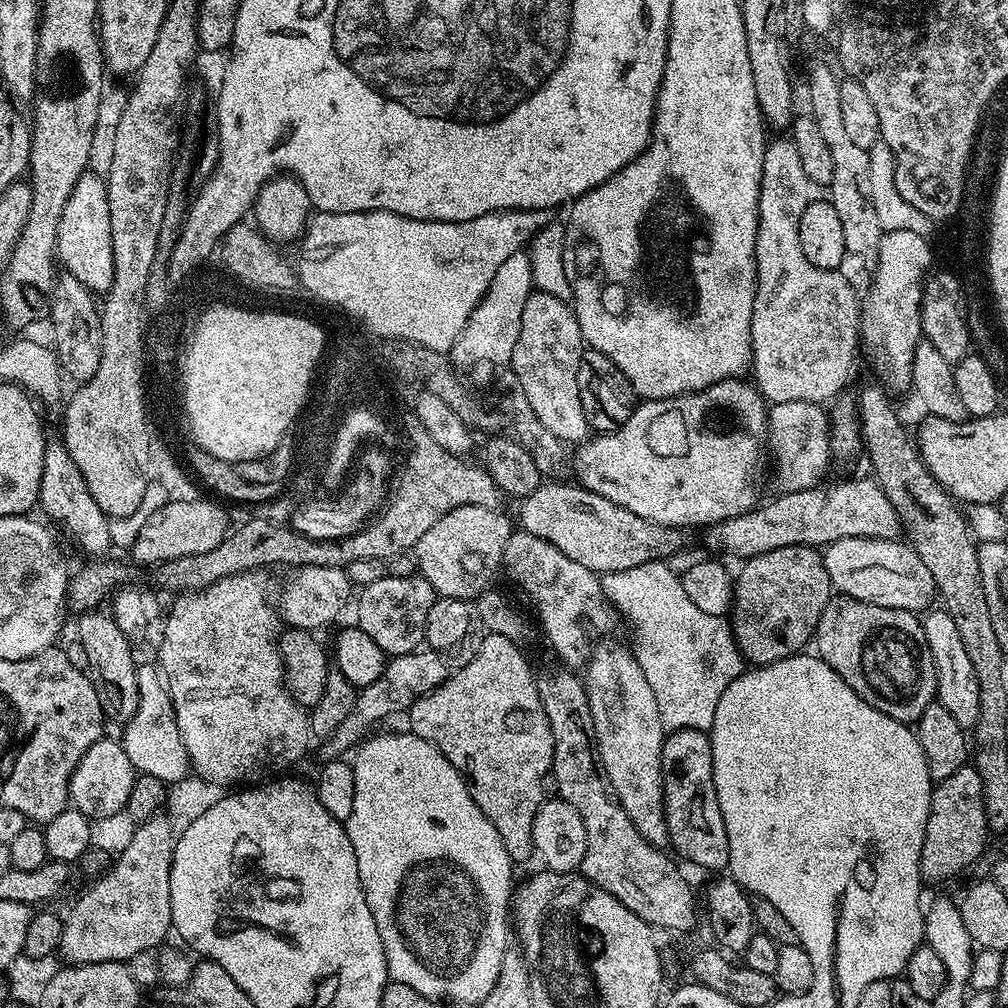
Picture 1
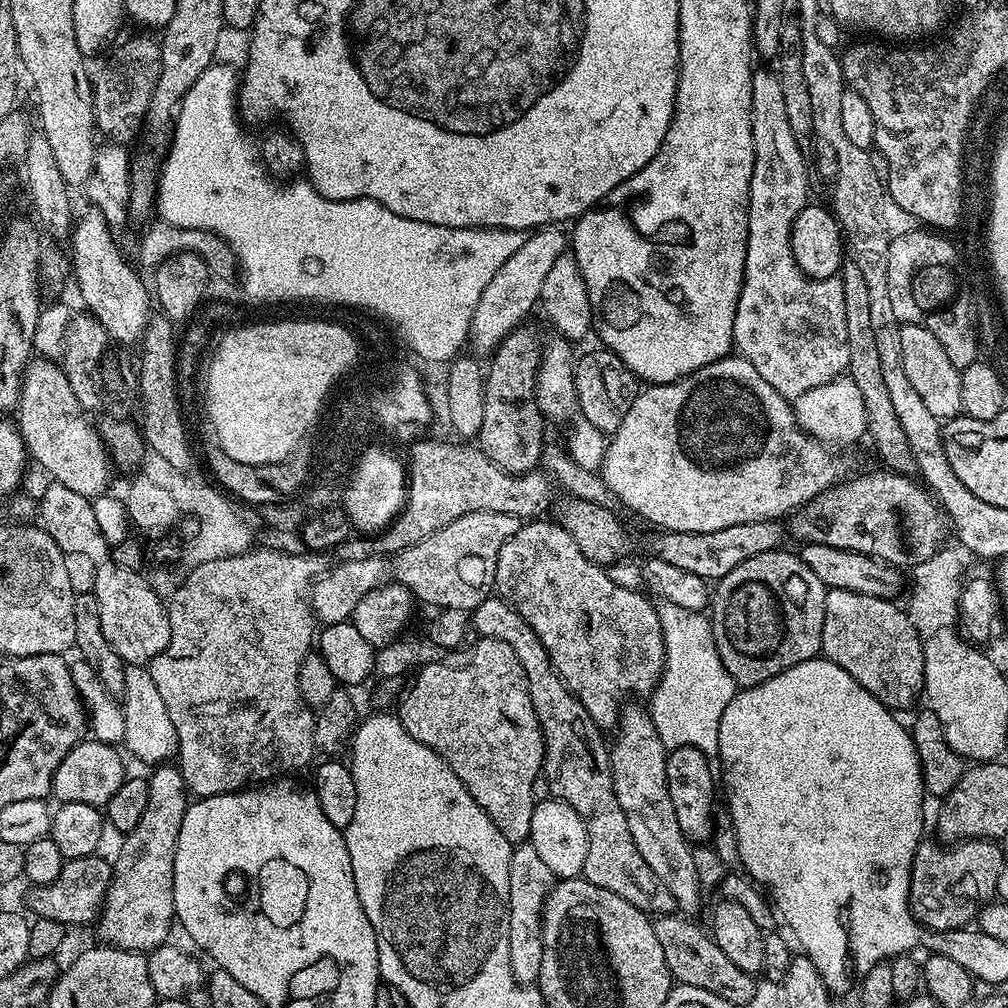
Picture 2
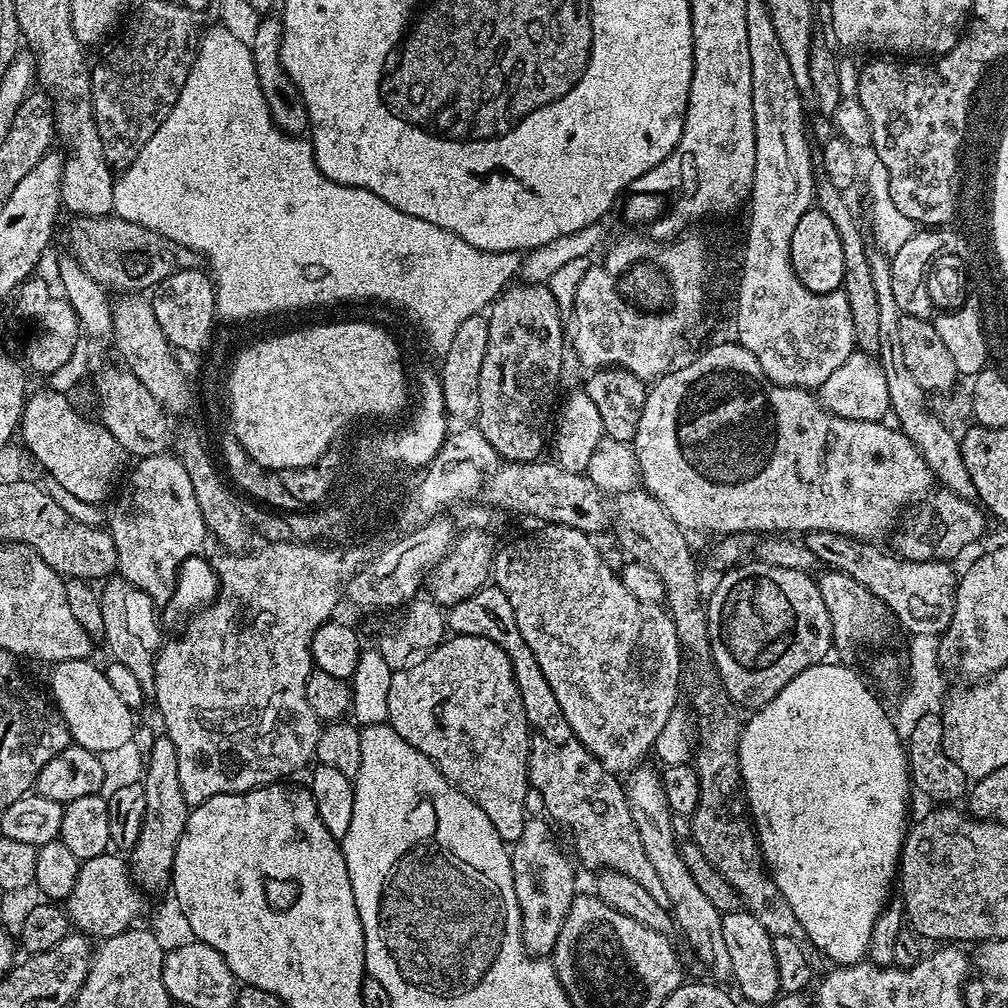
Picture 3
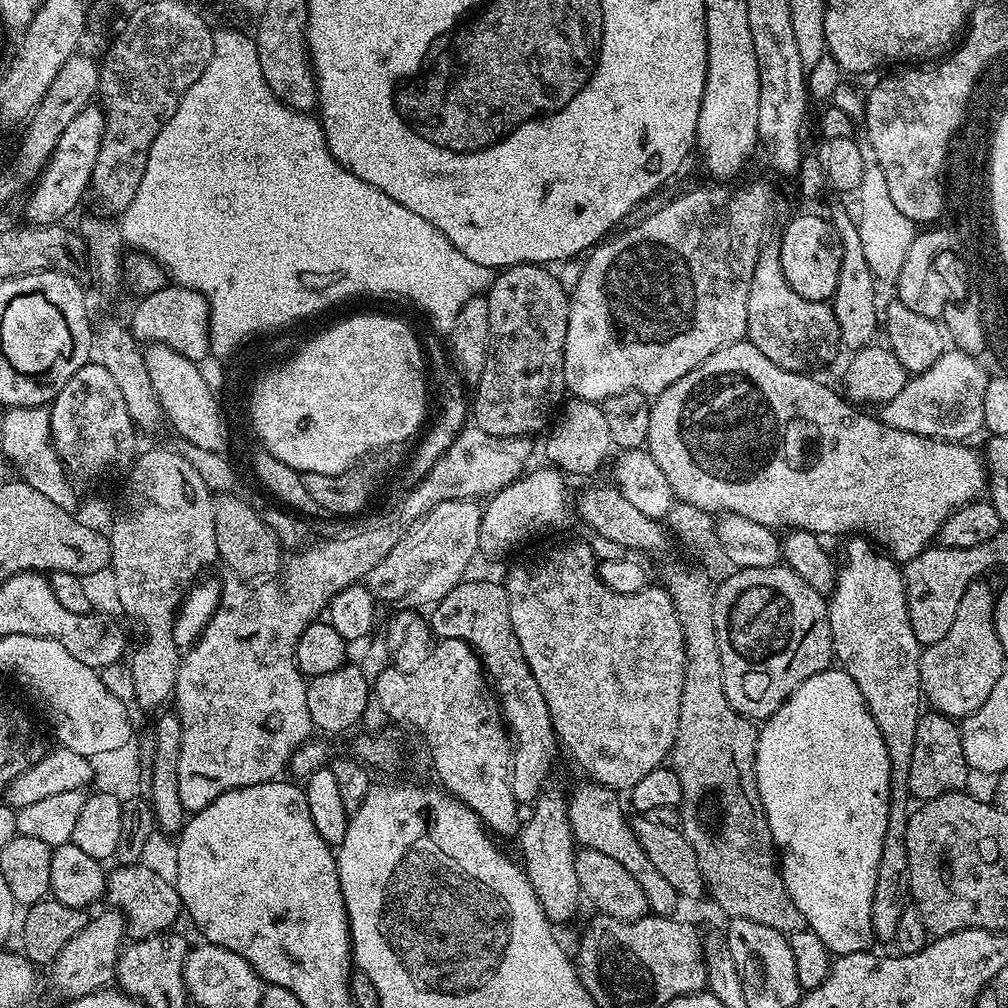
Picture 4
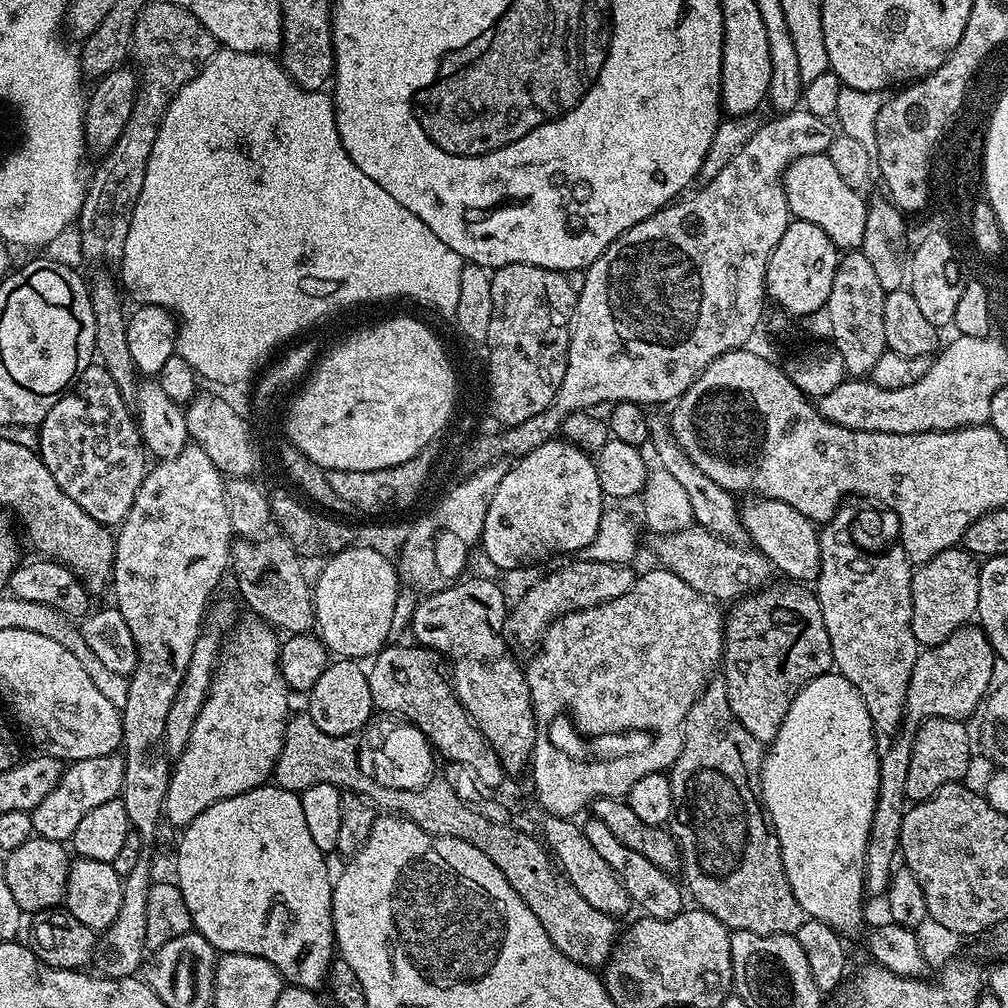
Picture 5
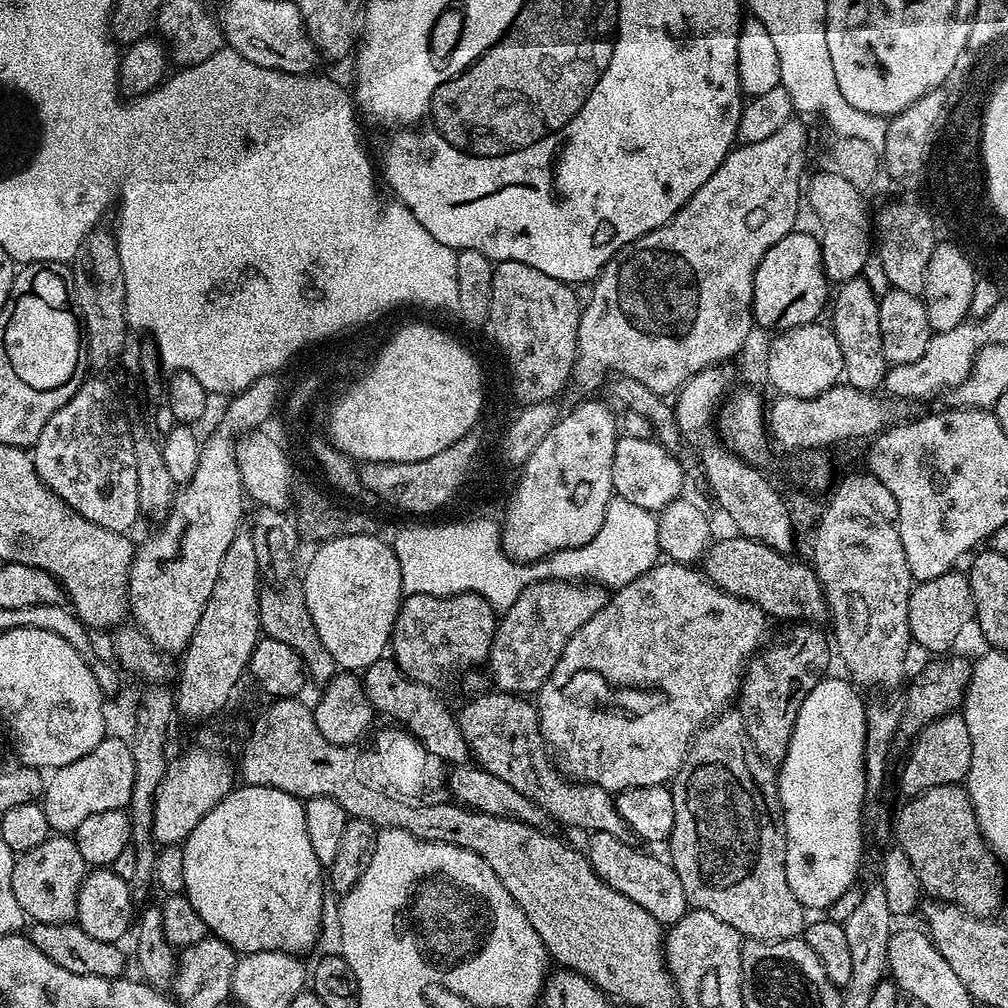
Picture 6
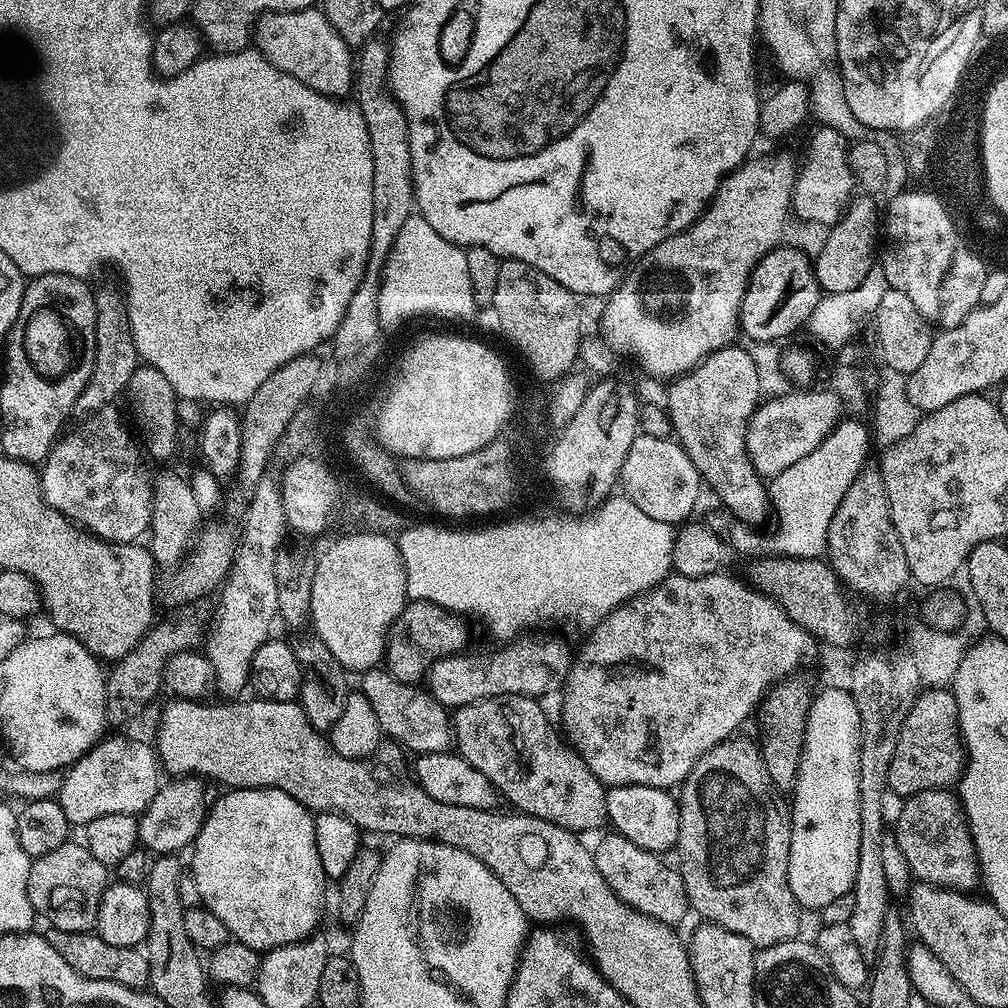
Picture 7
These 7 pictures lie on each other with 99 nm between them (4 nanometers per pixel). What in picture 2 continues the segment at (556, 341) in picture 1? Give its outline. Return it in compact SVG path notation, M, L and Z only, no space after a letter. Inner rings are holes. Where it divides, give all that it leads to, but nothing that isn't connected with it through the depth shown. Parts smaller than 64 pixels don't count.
M553 335L553 340L543 345L540 353L540 369L536 372L536 401L541 414L549 421L572 420L572 429L568 432L566 449L578 466L596 472L604 461L604 452L608 449L605 433L599 432L586 418L580 415L580 403L576 397L576 378L574 375L573 345L563 335Z

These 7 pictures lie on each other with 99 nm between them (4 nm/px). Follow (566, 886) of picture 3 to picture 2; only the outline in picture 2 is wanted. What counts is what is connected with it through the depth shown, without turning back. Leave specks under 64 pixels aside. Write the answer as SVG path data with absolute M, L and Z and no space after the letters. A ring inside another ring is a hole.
M525 842L511 849L508 858L510 870L510 898L508 899L508 937L510 938L510 970L522 986L539 981L542 970L542 922L544 903L554 887L554 877L532 844Z

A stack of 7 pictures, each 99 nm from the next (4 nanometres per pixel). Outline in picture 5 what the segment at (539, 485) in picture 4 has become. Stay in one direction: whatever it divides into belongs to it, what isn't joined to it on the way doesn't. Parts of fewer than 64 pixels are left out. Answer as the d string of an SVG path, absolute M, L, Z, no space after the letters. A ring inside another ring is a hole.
M553 438L550 442L538 446L538 450L530 450L530 454L519 457L519 459L509 467L506 478L502 478L502 482L498 482L498 490L490 502L490 510L486 510L486 526L482 526L479 547L481 549L484 548L485 558L488 559L492 565L502 570L514 570L516 568L530 566L536 562L548 560L551 556L564 556L567 552L580 554L586 546L596 541L596 535L600 529L600 519L605 511L606 497L602 486L599 485L595 459L578 445L571 444L564 438Z

